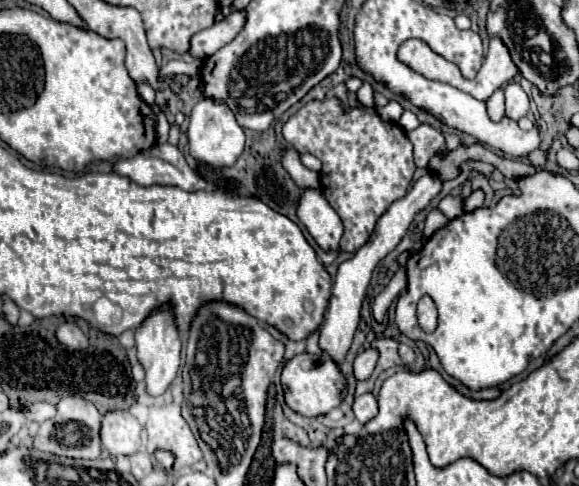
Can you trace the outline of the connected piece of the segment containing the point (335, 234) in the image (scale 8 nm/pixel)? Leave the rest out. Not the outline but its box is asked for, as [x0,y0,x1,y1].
[296,188,342,250]

